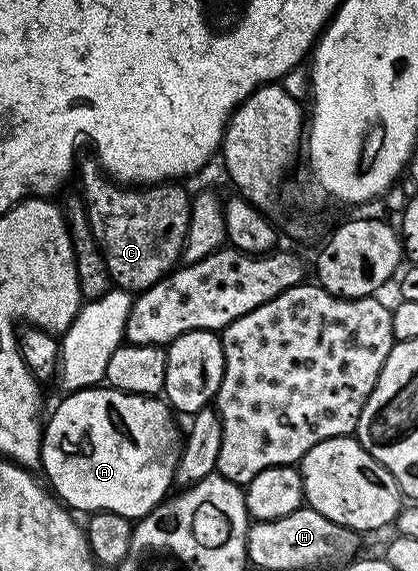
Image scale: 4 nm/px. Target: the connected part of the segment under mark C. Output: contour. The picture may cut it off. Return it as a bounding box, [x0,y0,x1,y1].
[80,165,193,293]

